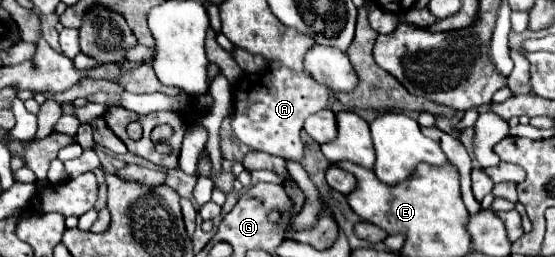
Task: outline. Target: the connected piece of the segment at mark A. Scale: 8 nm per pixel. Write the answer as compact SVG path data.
M265 64L263 70L255 74L245 74L233 88L233 96L233 132L243 144L259 152L279 156L283 160L301 162L303 142L299 134L303 122L309 114L315 114L325 108L329 90L327 86L317 84L309 74L297 74L279 64Z

